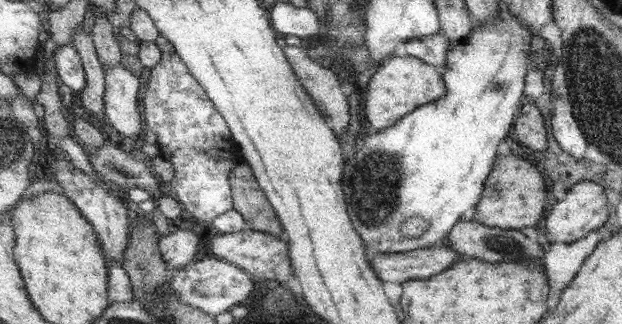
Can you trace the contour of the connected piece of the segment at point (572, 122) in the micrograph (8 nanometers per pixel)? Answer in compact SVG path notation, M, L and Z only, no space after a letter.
M564 98L552 99L552 119L550 120L553 137L571 157L583 160L589 140L583 133L579 119L575 116L572 104Z

